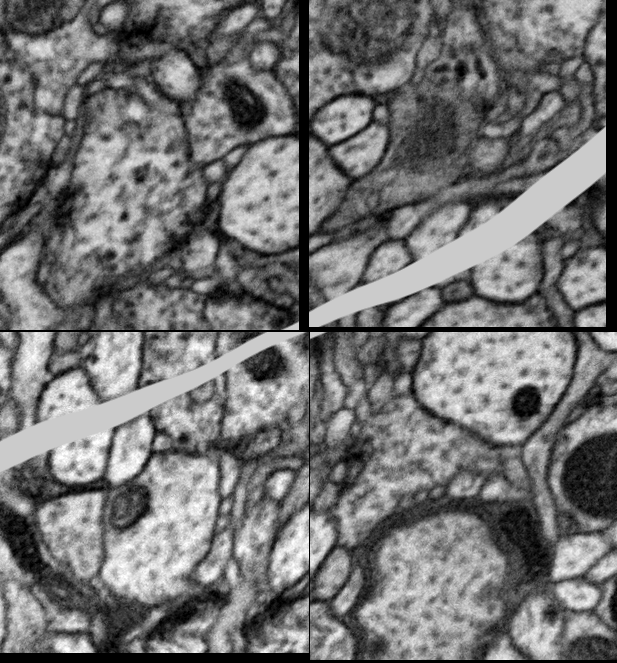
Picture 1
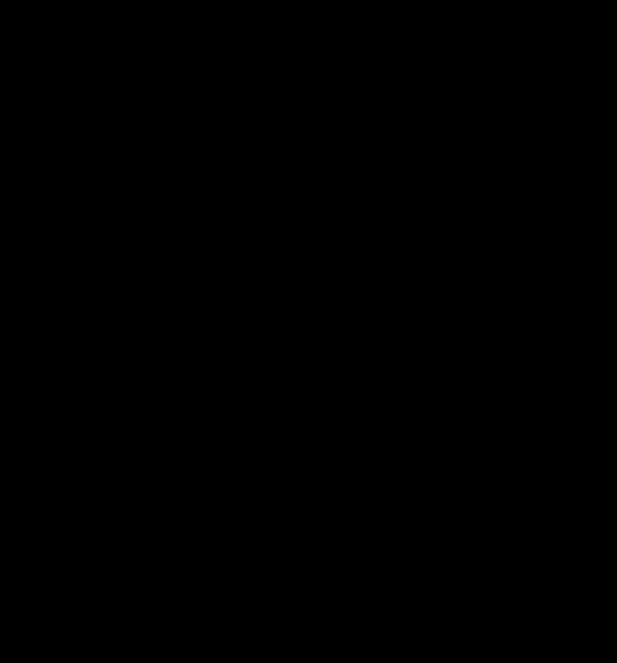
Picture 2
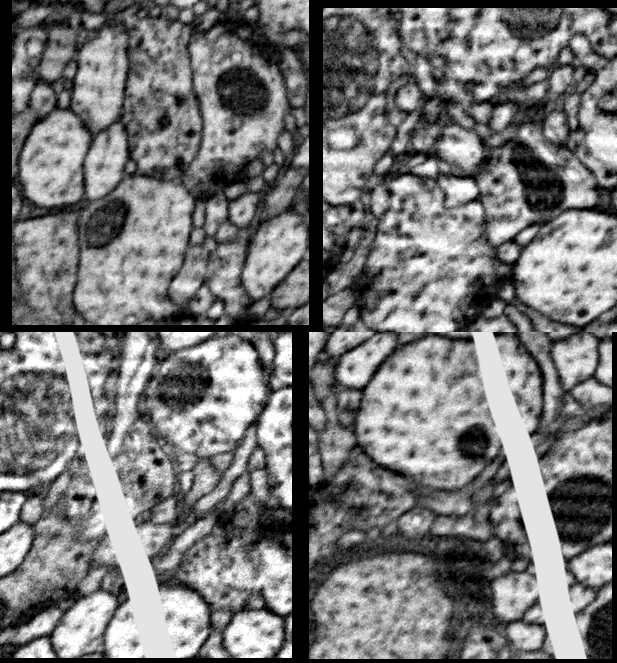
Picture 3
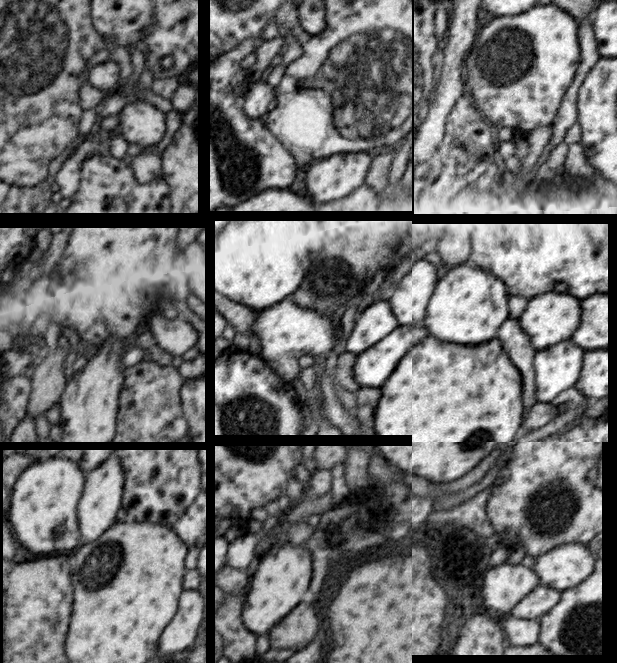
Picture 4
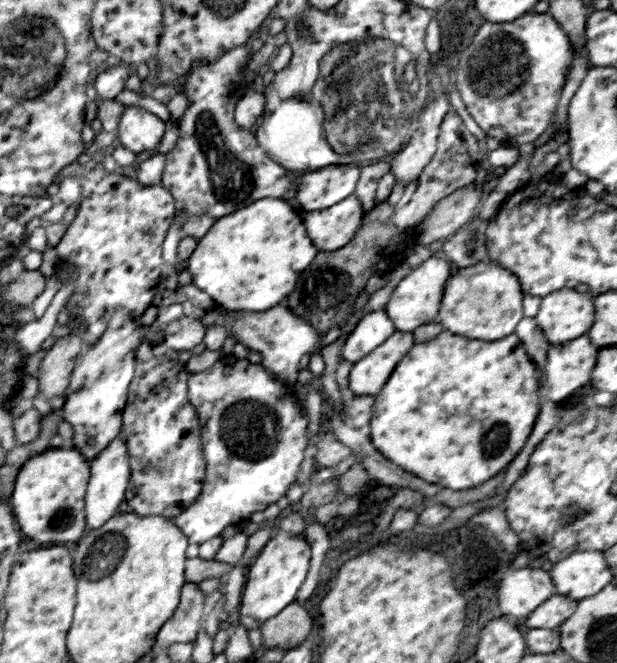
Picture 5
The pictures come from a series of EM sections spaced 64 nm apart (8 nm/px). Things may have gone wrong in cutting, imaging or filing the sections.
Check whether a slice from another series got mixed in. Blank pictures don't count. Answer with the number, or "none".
none

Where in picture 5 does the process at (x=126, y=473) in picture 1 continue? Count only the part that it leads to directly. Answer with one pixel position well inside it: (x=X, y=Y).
(x=110, y=468)

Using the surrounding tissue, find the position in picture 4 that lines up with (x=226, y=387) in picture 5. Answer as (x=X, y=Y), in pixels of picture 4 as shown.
(x=229, y=381)

